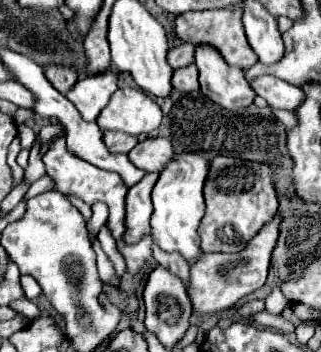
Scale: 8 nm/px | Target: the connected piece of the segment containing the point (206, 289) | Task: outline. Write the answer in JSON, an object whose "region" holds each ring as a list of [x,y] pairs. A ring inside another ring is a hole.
{"region":[[[279,211],[275,215],[275,219],[271,223],[267,223],[267,227],[263,227],[263,231],[259,231],[259,235],[255,235],[255,239],[251,239],[251,243],[247,243],[247,247],[235,255],[205,253],[205,255],[201,255],[201,259],[197,259],[191,265],[189,297],[193,303],[193,311],[197,315],[207,315],[207,313],[213,313],[219,309],[229,309],[239,299],[247,297],[249,293],[253,293],[265,285],[267,271],[271,265],[271,253],[279,239],[281,221],[283,221],[283,213]]]}

